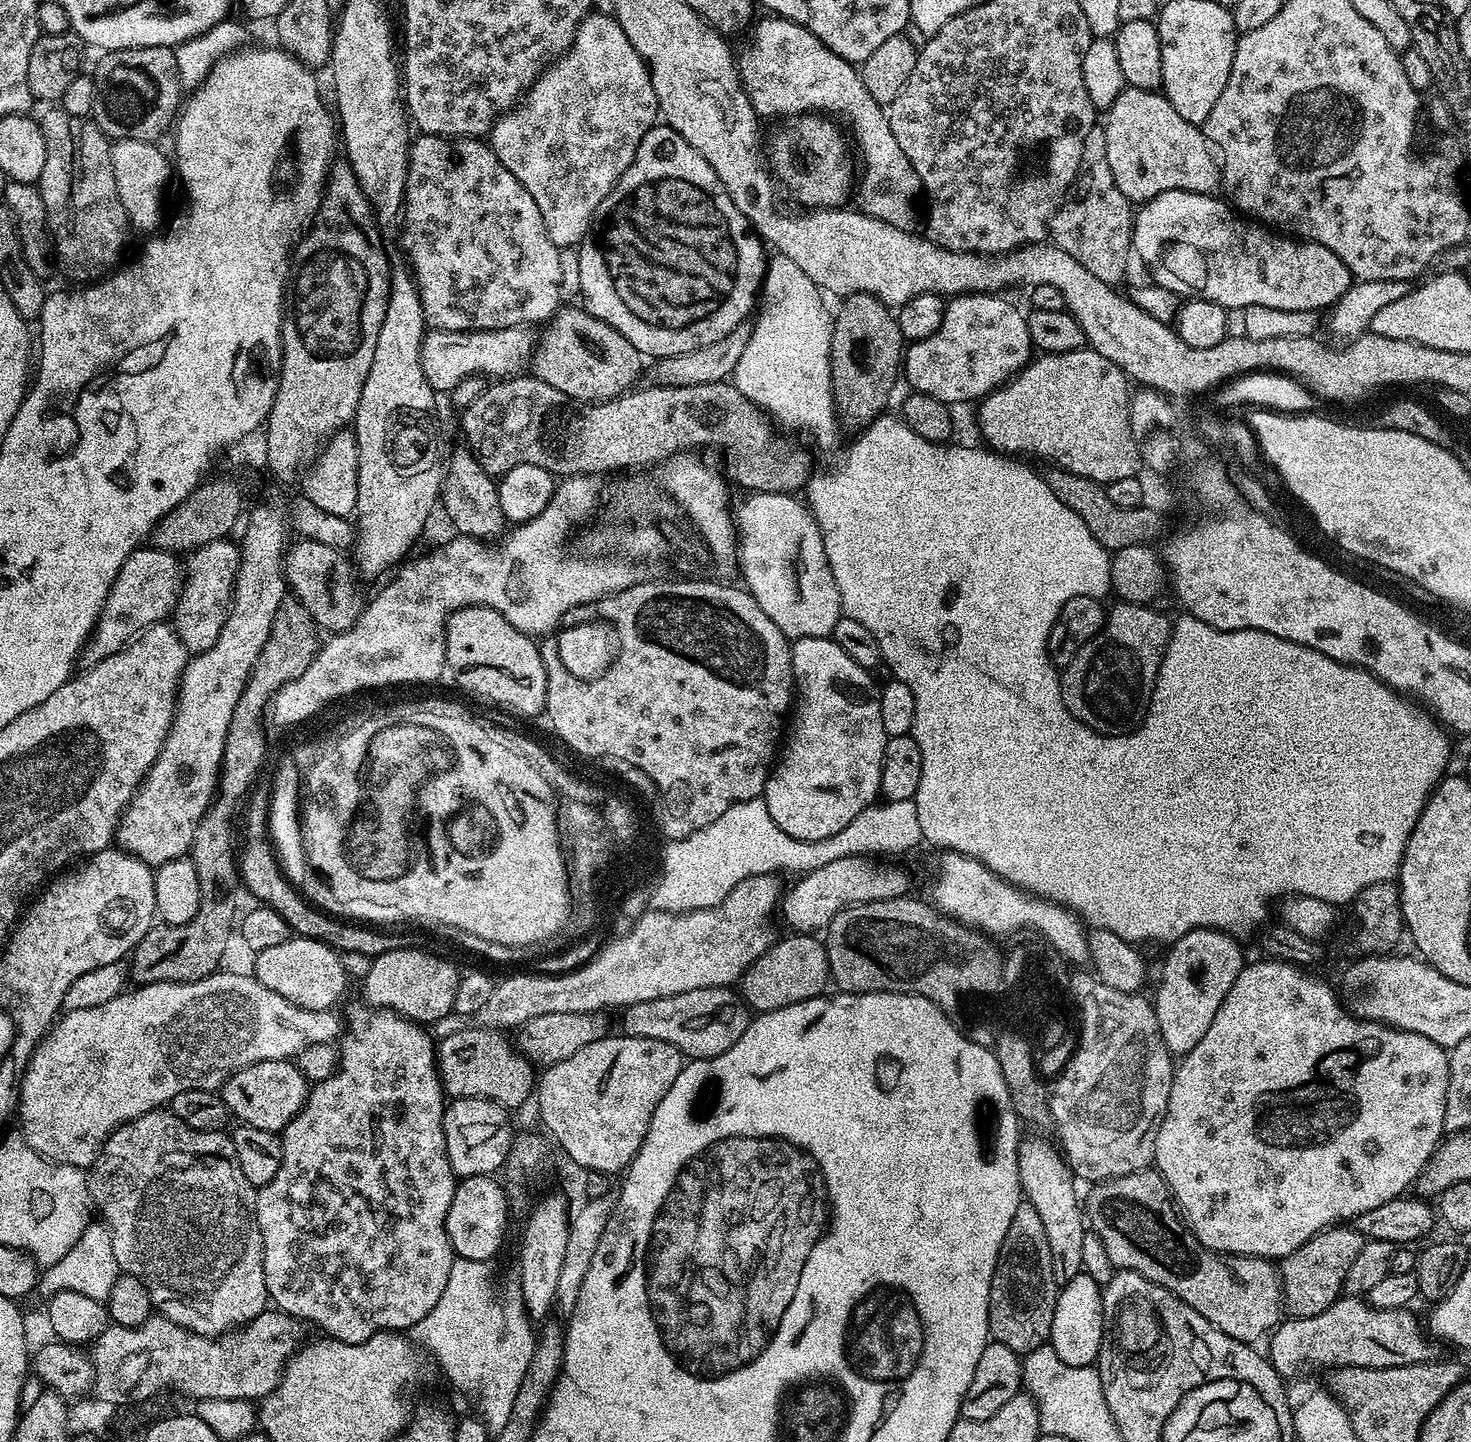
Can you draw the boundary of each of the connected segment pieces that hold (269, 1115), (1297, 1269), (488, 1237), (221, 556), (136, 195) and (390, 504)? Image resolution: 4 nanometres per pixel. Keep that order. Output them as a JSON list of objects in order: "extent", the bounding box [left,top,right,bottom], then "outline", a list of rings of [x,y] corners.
[{"extent":[222,1060,310,1134],"outline":[[[263,1060],[262,1062],[254,1062],[250,1066],[235,1072],[224,1083],[222,1095],[229,1113],[235,1119],[237,1116],[240,1122],[243,1122],[249,1128],[280,1134],[283,1133],[284,1127],[302,1110],[302,1106],[308,1101],[309,1091],[310,1081],[300,1073],[300,1069],[292,1060]]]},{"extent":[1279,1226,1366,1317],"outline":[[[1333,1226],[1311,1236],[1294,1254],[1279,1261],[1280,1280],[1284,1283],[1284,1306],[1293,1317],[1322,1314],[1335,1300],[1340,1299],[1346,1270],[1358,1250],[1362,1250],[1366,1237],[1354,1226]]]},{"extent":[446,1175,510,1262],"outline":[[[495,1175],[466,1176],[457,1183],[450,1210],[446,1214],[446,1230],[457,1257],[492,1262],[499,1254],[504,1235],[508,1232],[510,1201],[505,1185],[496,1179]]]},{"extent":[174,538,242,653],"outline":[[[232,538],[215,540],[195,549],[187,557],[184,588],[174,609],[174,627],[189,653],[210,650],[218,642],[218,634],[222,634],[222,626],[232,607],[232,591],[236,588],[236,575],[240,569],[242,548],[234,541]]]},{"extent":[110,140,174,234],"outline":[[[118,140],[110,147],[110,162],[114,166],[114,182],[118,186],[118,198],[122,198],[122,206],[128,215],[128,223],[133,229],[144,234],[152,234],[161,227],[160,207],[164,204],[164,183],[174,172],[173,165],[164,157],[164,152],[155,143],[147,140]]]},{"extent":[354,267,446,577],"outline":[[[393,267],[388,285],[386,318],[382,318],[382,330],[378,330],[374,362],[370,362],[370,374],[366,378],[366,386],[362,386],[362,398],[358,402],[354,421],[358,446],[358,498],[354,513],[358,537],[354,542],[354,564],[361,577],[380,576],[387,568],[395,569],[423,534],[432,516],[432,507],[435,504],[437,507],[442,496],[446,456],[440,453],[440,428],[436,425],[438,396],[430,382],[426,382],[426,374],[422,370],[420,347],[425,331],[426,321],[416,277],[407,267]]]}]

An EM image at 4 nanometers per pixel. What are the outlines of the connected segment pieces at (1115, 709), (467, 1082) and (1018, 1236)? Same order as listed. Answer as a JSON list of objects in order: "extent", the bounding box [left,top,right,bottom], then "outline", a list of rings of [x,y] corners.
[{"extent":[1059,602,1172,734],"outline":[[[1116,602],[1113,608],[1107,613],[1104,628],[1097,634],[1093,640],[1087,640],[1082,647],[1076,649],[1075,656],[1071,660],[1067,661],[1065,670],[1063,669],[1062,675],[1059,677],[1060,692],[1064,696],[1066,706],[1070,709],[1079,720],[1081,720],[1086,726],[1090,726],[1096,732],[1102,732],[1105,734],[1123,734],[1131,732],[1133,728],[1139,728],[1140,723],[1143,722],[1145,714],[1148,713],[1148,704],[1152,701],[1152,692],[1156,689],[1156,679],[1158,678],[1158,670],[1160,669],[1160,663],[1162,658],[1166,654],[1166,646],[1170,642],[1172,637],[1172,625],[1171,619],[1167,620],[1160,612],[1155,612],[1155,607],[1147,604],[1126,604],[1123,602]]]},{"extent":[438,1026,538,1110],"outline":[[[465,1026],[443,1037],[438,1044],[440,1083],[449,1097],[473,1096],[493,1100],[495,1104],[515,1110],[519,1104],[529,1103],[538,1084],[534,1065],[507,1040],[498,1028]]]},{"extent":[989,1202,1058,1354],"outline":[[[1021,1202],[1018,1210],[1014,1210],[1014,1219],[1010,1222],[1010,1230],[1006,1230],[1006,1238],[1002,1238],[990,1282],[989,1337],[995,1343],[1010,1346],[1010,1350],[1017,1354],[1045,1347],[1058,1320],[1056,1291],[1058,1285],[1052,1269],[1050,1242],[1046,1242],[1042,1218],[1038,1218],[1038,1210],[1034,1210],[1032,1204]]]}]

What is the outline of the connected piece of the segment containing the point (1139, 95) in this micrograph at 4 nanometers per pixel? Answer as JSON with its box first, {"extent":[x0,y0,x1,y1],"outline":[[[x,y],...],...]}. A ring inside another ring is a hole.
{"extent":[1102,86,1222,202],"outline":[[[1126,86],[1106,109],[1106,116],[1108,121],[1102,124],[1106,134],[1106,162],[1110,162],[1110,174],[1114,174],[1118,190],[1122,190],[1128,200],[1147,202],[1170,190],[1212,194],[1221,187],[1222,172],[1203,131],[1197,125],[1186,122],[1186,118],[1182,118],[1182,114],[1178,114],[1178,110],[1174,110],[1174,106],[1170,106],[1168,99],[1159,91]]]}

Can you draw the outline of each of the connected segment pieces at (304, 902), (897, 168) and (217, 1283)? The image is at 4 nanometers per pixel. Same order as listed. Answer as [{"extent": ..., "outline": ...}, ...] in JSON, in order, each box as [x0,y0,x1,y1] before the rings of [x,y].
[{"extent":[238,786,410,956],"outline":[[[261,786],[253,787],[242,809],[242,843],[238,848],[238,871],[241,885],[253,896],[253,901],[263,907],[278,910],[282,918],[286,918],[289,929],[295,935],[305,936],[311,940],[320,940],[336,949],[341,954],[353,952],[356,956],[381,956],[395,948],[409,947],[410,940],[404,936],[391,936],[390,931],[381,930],[376,926],[369,926],[364,922],[353,922],[351,919],[341,918],[325,912],[323,908],[315,906],[309,901],[305,893],[297,885],[284,876],[284,872],[273,851],[272,841],[268,833],[269,789]]]},{"extent":[738,14,922,231],"outline":[[[775,14],[765,17],[765,20],[755,21],[751,29],[752,44],[746,45],[744,53],[738,56],[740,80],[756,115],[761,118],[796,118],[801,114],[848,116],[852,123],[851,139],[855,151],[858,156],[860,151],[864,159],[864,177],[861,180],[859,177],[854,192],[854,200],[860,203],[857,204],[859,211],[882,222],[890,222],[890,226],[898,226],[898,230],[913,231],[917,227],[916,203],[922,200],[920,179],[914,166],[910,166],[910,158],[902,154],[902,146],[898,146],[894,139],[888,125],[887,111],[874,102],[874,98],[870,98],[870,90],[866,90],[857,65],[834,54],[834,50],[827,48],[801,24],[783,20]]]},{"extent":[90,1108,270,1338],"outline":[[[156,1108],[153,1112],[147,1112],[138,1118],[126,1121],[108,1135],[91,1169],[90,1187],[95,1207],[99,1215],[100,1212],[104,1215],[101,1216],[103,1223],[107,1224],[112,1232],[114,1258],[118,1262],[121,1273],[138,1278],[142,1286],[150,1290],[150,1298],[159,1315],[170,1318],[170,1322],[178,1322],[178,1326],[186,1330],[215,1338],[249,1324],[269,1307],[270,1301],[264,1273],[262,1230],[258,1226],[258,1214],[256,1213],[257,1189],[253,1188],[250,1182],[246,1182],[246,1174],[242,1174],[242,1166],[238,1166],[238,1154],[232,1145],[231,1135],[224,1132],[194,1130],[186,1126],[186,1122],[182,1122],[182,1118],[178,1118],[170,1110]]]}]

